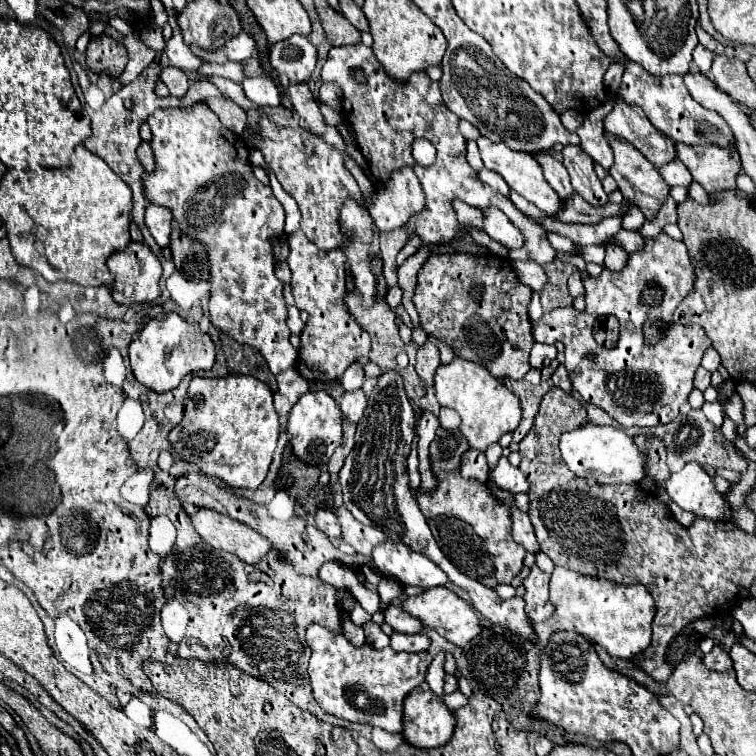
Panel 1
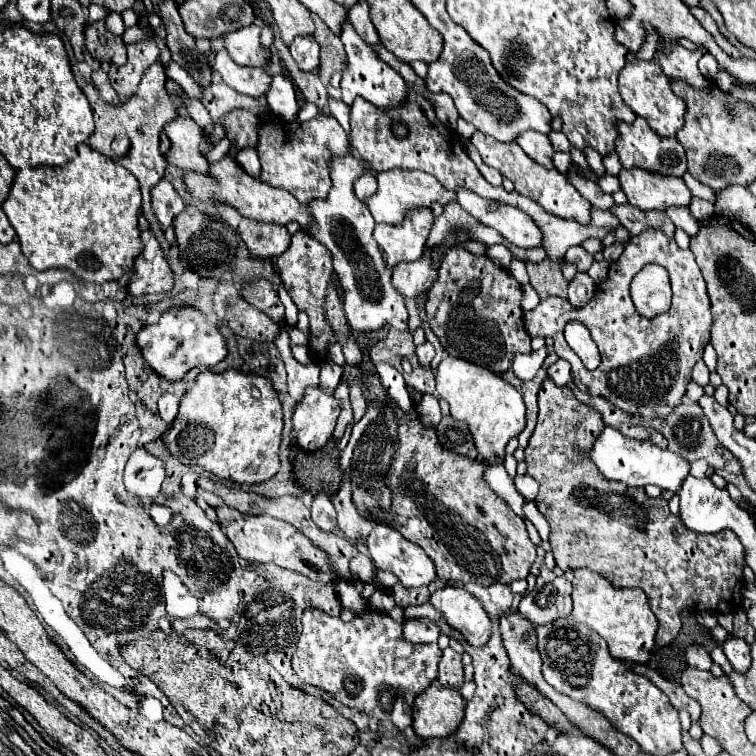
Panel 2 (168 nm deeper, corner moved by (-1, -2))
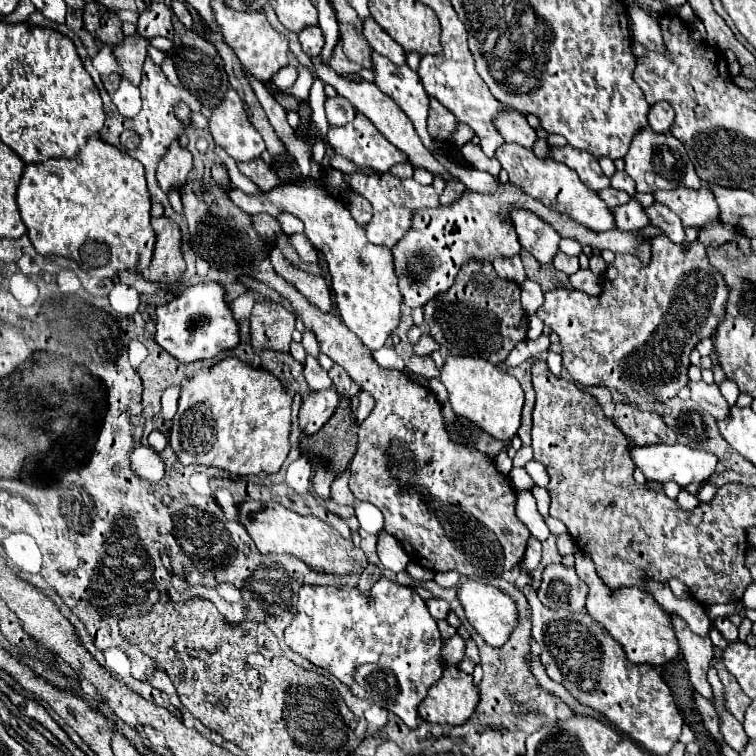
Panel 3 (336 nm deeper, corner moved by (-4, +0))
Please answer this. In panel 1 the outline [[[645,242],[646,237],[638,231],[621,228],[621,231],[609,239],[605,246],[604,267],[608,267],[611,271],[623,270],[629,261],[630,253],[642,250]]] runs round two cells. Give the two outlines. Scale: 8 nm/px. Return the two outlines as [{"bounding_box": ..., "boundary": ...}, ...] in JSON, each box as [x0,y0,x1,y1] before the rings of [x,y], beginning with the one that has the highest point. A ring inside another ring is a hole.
[{"bounding_box":[608,228,646,253],"boundary":[[[621,228],[621,231],[619,231],[617,235],[608,240],[608,243],[616,242],[618,242],[618,244],[621,244],[623,248],[626,248],[628,252],[634,253],[644,248],[646,237],[638,233],[638,231],[631,231]]]},{"bounding_box":[604,242,630,271],"boundary":[[[616,242],[607,243],[605,250],[604,267],[608,267],[611,271],[623,270],[626,267],[630,257],[630,252],[626,248]]]}]

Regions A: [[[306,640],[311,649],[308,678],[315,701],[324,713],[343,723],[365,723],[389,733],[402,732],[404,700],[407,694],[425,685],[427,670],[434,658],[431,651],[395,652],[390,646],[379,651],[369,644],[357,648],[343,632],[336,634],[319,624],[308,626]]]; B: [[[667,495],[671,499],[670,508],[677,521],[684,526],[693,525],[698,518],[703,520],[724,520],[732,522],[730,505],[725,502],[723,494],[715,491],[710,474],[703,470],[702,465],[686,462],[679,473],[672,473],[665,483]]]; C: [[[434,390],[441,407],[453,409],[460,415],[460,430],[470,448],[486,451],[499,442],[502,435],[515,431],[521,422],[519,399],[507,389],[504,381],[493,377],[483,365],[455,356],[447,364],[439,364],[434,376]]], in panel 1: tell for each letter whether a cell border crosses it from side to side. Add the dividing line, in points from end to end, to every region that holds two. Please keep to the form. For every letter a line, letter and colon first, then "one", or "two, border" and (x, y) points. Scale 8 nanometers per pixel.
A: one
B: two, border (671, 502), (674, 502), (680, 508), (694, 513), (698, 517)
C: one

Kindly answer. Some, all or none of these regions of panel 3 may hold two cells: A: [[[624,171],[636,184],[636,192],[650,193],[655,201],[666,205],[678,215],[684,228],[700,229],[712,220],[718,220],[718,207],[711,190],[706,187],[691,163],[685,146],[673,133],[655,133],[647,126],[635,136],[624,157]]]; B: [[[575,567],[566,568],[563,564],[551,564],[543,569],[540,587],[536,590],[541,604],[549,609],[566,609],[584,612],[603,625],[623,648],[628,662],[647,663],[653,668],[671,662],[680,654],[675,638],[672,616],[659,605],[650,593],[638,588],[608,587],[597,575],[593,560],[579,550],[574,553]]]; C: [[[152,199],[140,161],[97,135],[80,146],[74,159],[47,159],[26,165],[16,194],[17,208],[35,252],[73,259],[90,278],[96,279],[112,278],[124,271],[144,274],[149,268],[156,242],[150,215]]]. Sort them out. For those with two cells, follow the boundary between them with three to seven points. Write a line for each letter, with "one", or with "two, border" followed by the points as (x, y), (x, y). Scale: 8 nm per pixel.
A: two, border (703, 183), (698, 188), (682, 185), (670, 189), (658, 189), (652, 194)
B: two, border (574, 567), (574, 571), (587, 587), (585, 610)
C: one

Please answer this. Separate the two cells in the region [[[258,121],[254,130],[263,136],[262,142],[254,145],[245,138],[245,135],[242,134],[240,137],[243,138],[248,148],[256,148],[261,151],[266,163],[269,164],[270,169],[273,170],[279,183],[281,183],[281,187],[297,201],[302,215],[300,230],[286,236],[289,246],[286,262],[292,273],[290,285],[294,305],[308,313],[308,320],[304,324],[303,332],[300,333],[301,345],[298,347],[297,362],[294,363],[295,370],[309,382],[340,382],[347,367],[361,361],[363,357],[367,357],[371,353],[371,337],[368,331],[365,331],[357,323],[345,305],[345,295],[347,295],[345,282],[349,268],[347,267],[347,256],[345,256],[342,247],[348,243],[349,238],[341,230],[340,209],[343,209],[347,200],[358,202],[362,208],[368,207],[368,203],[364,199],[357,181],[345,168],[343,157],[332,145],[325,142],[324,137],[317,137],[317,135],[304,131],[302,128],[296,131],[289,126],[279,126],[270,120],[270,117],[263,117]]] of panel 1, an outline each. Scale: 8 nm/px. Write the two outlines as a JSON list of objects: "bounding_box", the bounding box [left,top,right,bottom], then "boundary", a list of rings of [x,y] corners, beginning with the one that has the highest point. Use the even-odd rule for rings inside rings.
[{"bounding_box":[240,117,368,251],"boundary":[[[263,117],[258,121],[254,130],[263,136],[262,142],[254,145],[245,135],[240,137],[248,148],[261,151],[281,187],[297,201],[302,215],[300,230],[322,251],[342,249],[349,238],[341,230],[340,209],[343,209],[347,200],[358,202],[362,208],[368,207],[357,181],[345,168],[343,157],[325,142],[324,137],[317,137],[302,128],[296,131],[289,126],[279,126],[270,117]]]},{"bounding_box":[286,230,371,381],"boundary":[[[301,230],[286,236],[289,246],[287,265],[291,269],[294,305],[308,313],[308,320],[300,333],[295,370],[307,381],[339,381],[343,372],[371,353],[371,337],[345,305],[347,295],[347,256],[342,249],[322,251]]]}]

